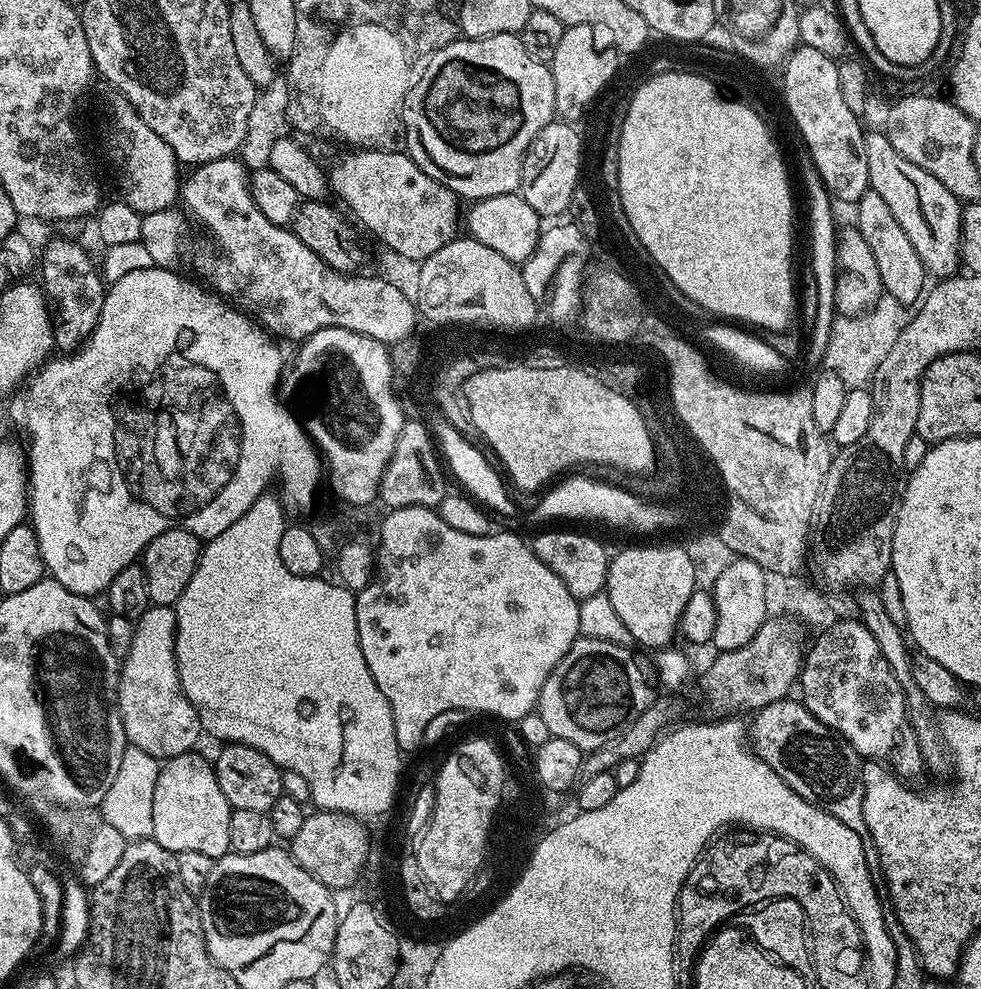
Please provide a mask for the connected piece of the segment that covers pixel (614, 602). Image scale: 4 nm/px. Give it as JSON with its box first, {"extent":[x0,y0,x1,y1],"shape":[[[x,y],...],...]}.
{"extent":[606,544,697,650],"shape":[[[636,544],[633,548],[624,548],[608,561],[608,583],[606,591],[610,598],[610,606],[618,618],[622,618],[622,626],[630,630],[633,641],[651,650],[663,650],[677,639],[680,626],[680,615],[686,610],[686,602],[690,602],[690,594],[697,591],[694,565],[687,550],[680,544]]]}

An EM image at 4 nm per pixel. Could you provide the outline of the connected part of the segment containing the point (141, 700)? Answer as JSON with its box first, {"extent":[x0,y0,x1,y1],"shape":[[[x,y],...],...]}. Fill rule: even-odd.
{"extent":[116,606,202,761],"shape":[[[150,606],[139,620],[135,621],[134,642],[130,650],[122,657],[120,666],[120,688],[116,692],[116,702],[120,705],[120,717],[124,732],[131,747],[146,750],[155,760],[165,761],[183,752],[193,751],[197,747],[202,729],[200,716],[180,685],[178,666],[176,665],[176,609],[172,606]]]}

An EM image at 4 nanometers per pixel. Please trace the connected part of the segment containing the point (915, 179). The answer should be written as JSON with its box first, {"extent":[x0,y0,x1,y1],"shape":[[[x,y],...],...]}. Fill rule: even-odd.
{"extent":[864,130,963,278],"shape":[[[870,130],[865,133],[864,145],[866,146],[866,162],[868,170],[868,181],[871,191],[882,195],[886,206],[893,211],[894,218],[899,226],[905,230],[907,238],[914,245],[918,256],[923,262],[927,273],[936,275],[936,278],[947,278],[955,275],[959,269],[960,244],[961,244],[961,218],[963,216],[963,203],[960,198],[950,193],[938,178],[930,174],[929,171],[922,170],[920,166],[915,166],[908,158],[899,154],[891,145],[887,135],[880,130]]]}

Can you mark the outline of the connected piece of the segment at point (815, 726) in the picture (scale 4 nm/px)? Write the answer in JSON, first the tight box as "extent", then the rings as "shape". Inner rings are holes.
{"extent":[750,698,867,837],"shape":[[[785,698],[778,702],[770,702],[770,706],[759,709],[756,716],[750,720],[750,747],[782,782],[794,790],[806,802],[817,804],[826,814],[834,814],[842,826],[850,826],[854,834],[867,837],[866,818],[862,814],[862,802],[864,801],[864,778],[862,775],[862,757],[856,753],[851,746],[843,739],[836,735],[831,729],[826,727],[807,709],[804,703],[799,699]]]}

